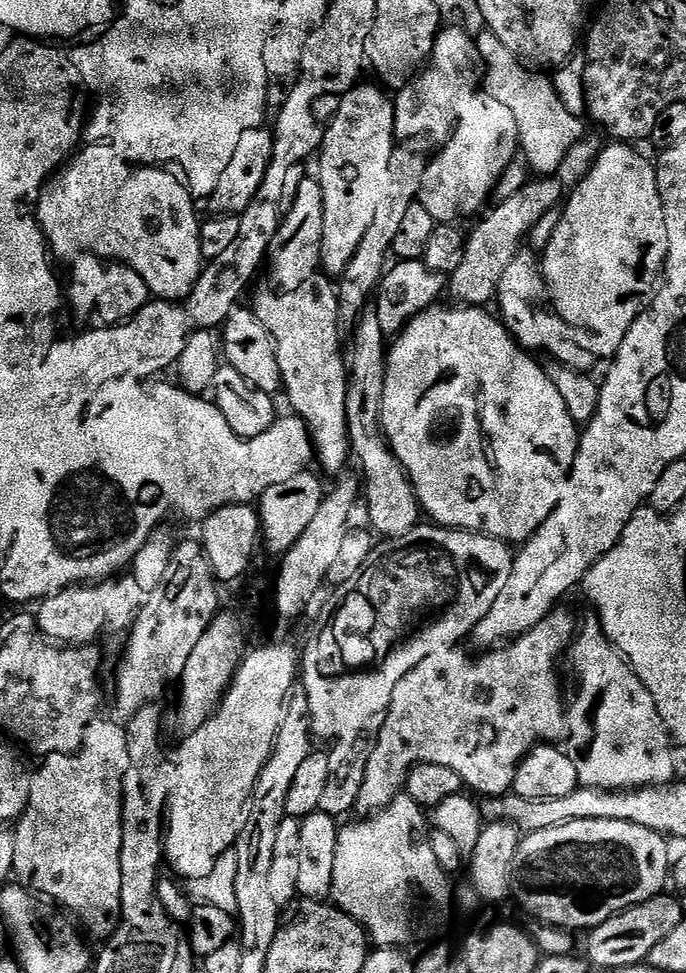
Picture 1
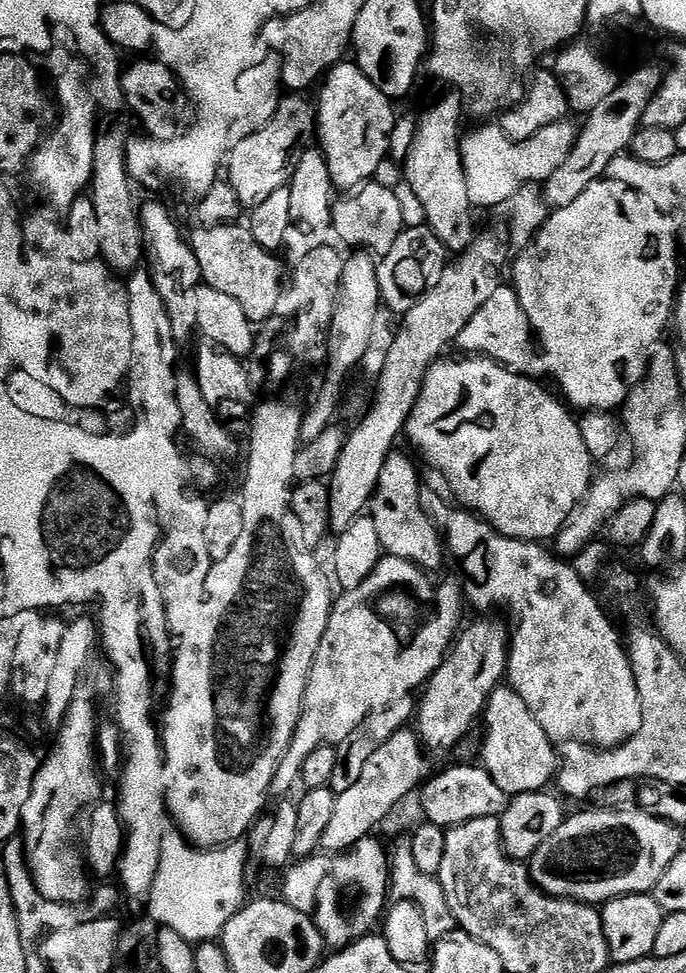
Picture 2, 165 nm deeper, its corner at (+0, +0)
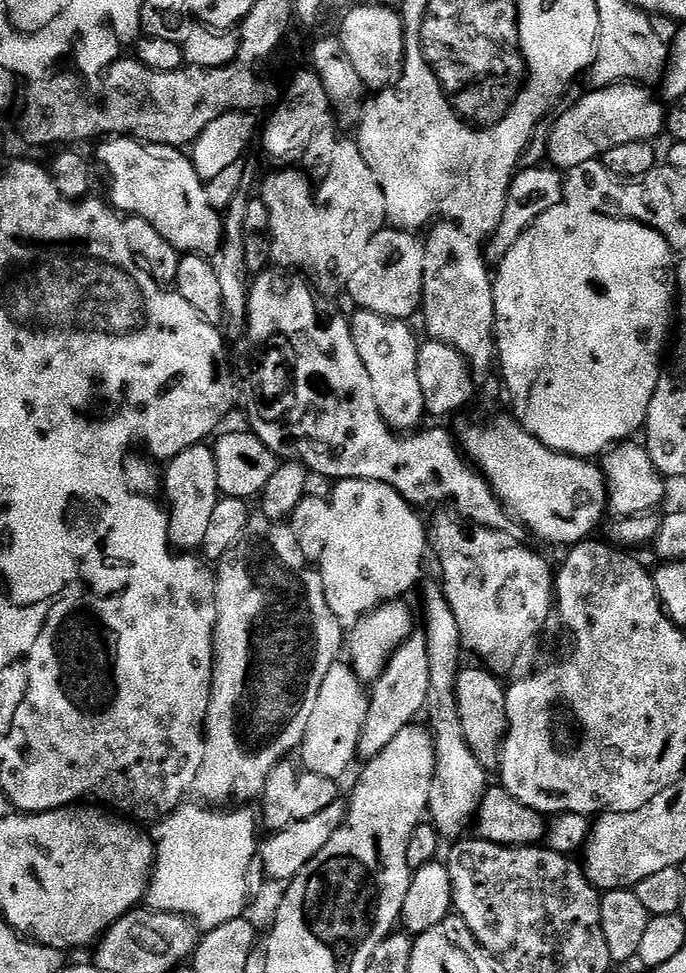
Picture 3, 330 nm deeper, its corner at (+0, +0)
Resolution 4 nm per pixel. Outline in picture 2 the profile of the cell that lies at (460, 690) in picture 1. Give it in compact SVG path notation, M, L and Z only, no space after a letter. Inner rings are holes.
M415 731L396 732L385 744L370 754L370 762L350 790L339 793L334 802L334 814L322 833L320 848L331 854L344 854L360 840L369 839L372 832L408 795L415 793L430 775L425 749Z

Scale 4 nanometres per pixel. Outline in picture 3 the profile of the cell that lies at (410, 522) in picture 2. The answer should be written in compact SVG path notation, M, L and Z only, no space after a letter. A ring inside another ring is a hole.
M439 583L423 585L424 588L424 625L422 631L428 643L430 658L430 694L426 705L427 723L430 725L432 741L436 744L436 769L434 782L430 786L428 816L430 822L440 832L441 837L455 842L473 827L476 811L484 793L490 787L489 773L478 762L474 750L466 742L462 731L462 718L458 714L456 701L456 677L462 671L460 652L462 641L458 630L458 618L444 596L444 589Z

